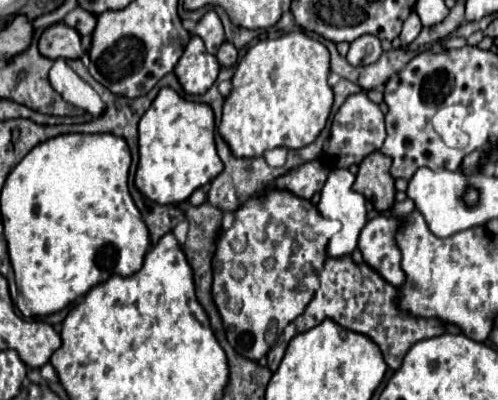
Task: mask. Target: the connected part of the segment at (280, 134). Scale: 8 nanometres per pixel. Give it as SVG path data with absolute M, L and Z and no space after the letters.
M303 31L259 41L235 67L233 89L223 105L219 135L233 149L235 157L261 157L267 149L301 149L313 143L323 131L333 105L327 77L329 51Z

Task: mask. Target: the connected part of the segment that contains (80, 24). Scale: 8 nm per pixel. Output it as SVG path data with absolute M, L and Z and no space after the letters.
M75 7L73 11L69 11L69 13L65 15L63 23L69 25L69 27L73 27L73 29L77 29L79 35L91 35L93 29L95 29L97 19L95 19L93 13L89 13L89 11L81 9L81 7Z

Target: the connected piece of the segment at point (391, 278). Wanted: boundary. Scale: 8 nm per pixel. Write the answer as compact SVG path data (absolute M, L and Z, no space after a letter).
M379 215L367 221L357 241L357 247L363 253L363 261L371 269L377 269L377 273L381 273L387 282L397 288L406 279L400 265L401 251L395 241L401 223L403 219L397 215Z

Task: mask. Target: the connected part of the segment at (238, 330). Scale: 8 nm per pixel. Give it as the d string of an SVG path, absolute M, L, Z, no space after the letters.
M287 191L259 193L235 211L233 225L223 229L217 237L217 251L213 257L213 299L221 313L227 339L239 355L251 361L263 359L287 323L305 311L317 289L319 269L327 259L327 241L337 229L341 229L339 221L321 217L311 201L303 201Z

